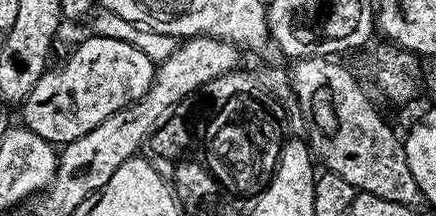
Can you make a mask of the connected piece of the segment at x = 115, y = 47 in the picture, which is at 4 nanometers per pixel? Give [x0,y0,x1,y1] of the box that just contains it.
[22,35,156,145]

